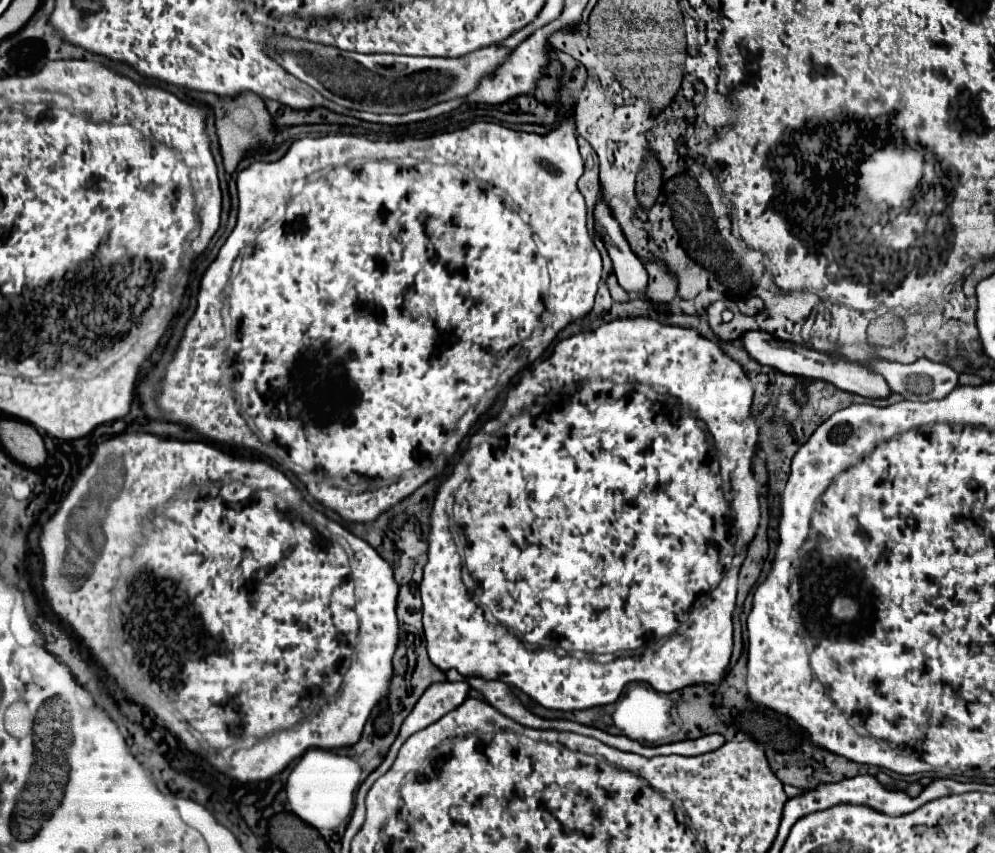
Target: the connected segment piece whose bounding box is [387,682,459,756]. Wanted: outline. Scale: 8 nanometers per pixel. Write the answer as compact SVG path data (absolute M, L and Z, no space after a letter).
M445 682L445 684L433 684L427 688L427 692L421 696L421 700L415 704L413 712L407 716L407 720L401 726L401 732L387 756L397 756L399 746L415 732L427 728L429 724L437 722L441 716L451 712L459 706L459 682Z

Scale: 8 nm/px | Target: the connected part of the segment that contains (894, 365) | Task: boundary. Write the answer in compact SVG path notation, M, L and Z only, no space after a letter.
M921 358L921 360L913 362L913 364L871 360L871 362L865 362L865 366L871 368L873 372L879 372L887 380L887 384L891 386L893 392L899 392L907 400L917 400L917 402L929 402L929 400L945 398L959 384L959 374L951 366L947 366L943 362L931 362L927 358Z

